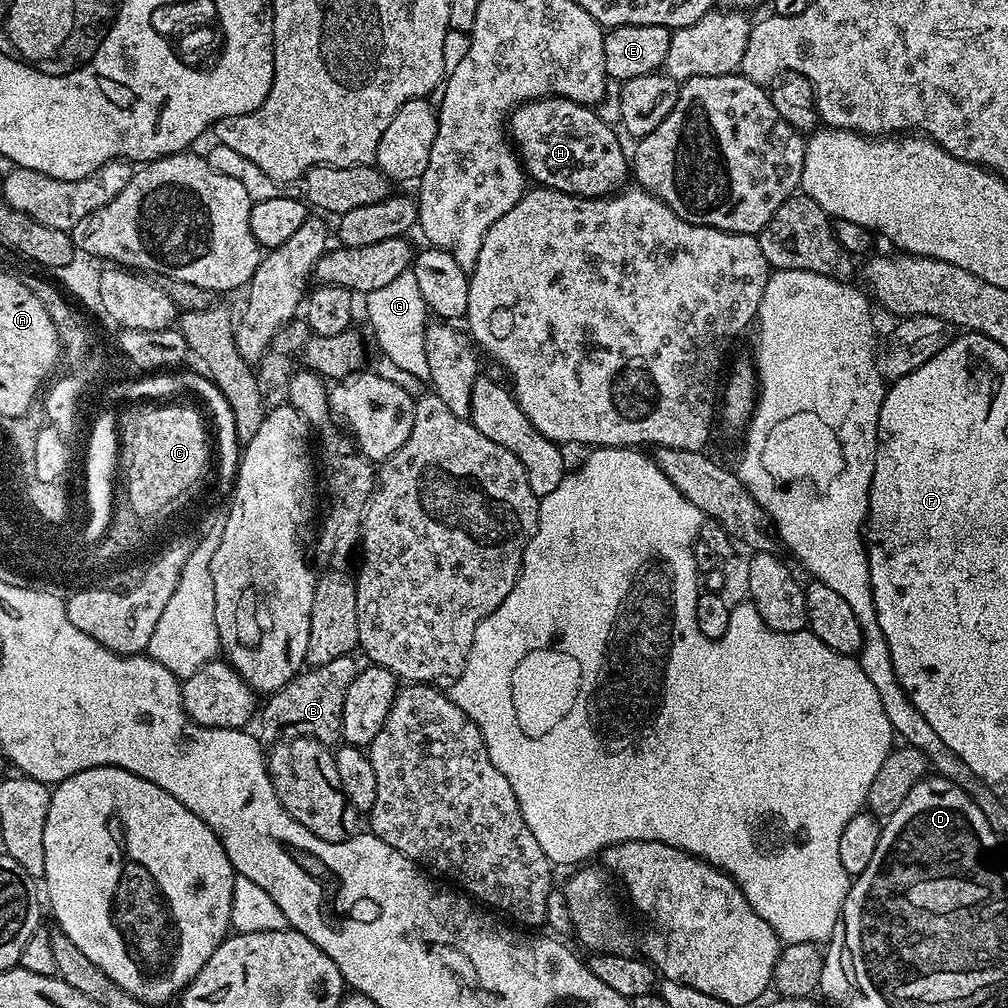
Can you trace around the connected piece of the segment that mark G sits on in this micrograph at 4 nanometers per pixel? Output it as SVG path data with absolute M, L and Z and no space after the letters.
M406 271L398 274L394 282L389 282L387 286L381 286L379 290L367 293L364 308L368 311L368 324L372 327L372 336L376 339L376 344L380 347L378 350L380 356L385 356L401 370L414 374L415 377L427 382L430 378L430 365L426 358L426 338L424 329L430 323L430 313L426 302L422 298L422 290L418 287L418 278L414 278L412 271Z

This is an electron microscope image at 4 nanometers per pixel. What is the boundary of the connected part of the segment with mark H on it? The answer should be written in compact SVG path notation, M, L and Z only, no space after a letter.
M545 96L543 100L529 100L527 104L520 104L514 109L510 117L510 140L520 157L525 173L531 179L533 176L537 185L571 196L599 198L611 196L629 183L629 153L624 153L615 130L596 111L595 107L579 104L564 96Z

